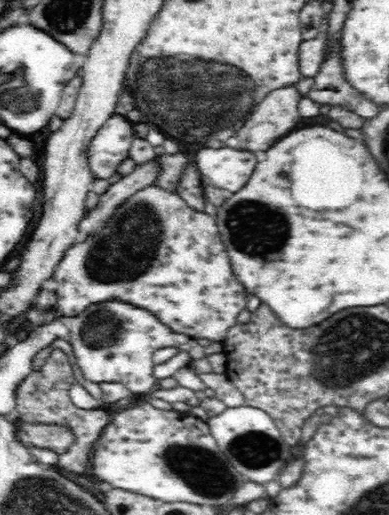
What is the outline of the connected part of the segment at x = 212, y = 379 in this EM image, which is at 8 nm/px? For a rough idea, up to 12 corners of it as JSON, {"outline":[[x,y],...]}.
{"outline":[[186,366],[215,392],[227,408],[245,406],[244,395],[226,373],[198,372]]}

